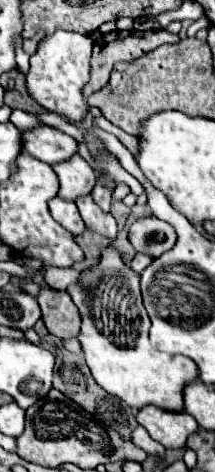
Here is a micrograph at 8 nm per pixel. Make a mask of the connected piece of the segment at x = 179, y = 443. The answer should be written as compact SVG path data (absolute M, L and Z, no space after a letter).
M144 405L136 413L136 421L148 431L148 435L164 447L184 447L186 437L196 431L198 423L186 411L174 413L154 405Z

